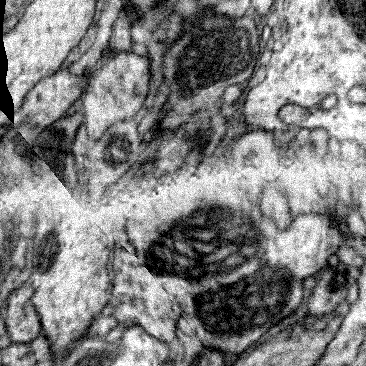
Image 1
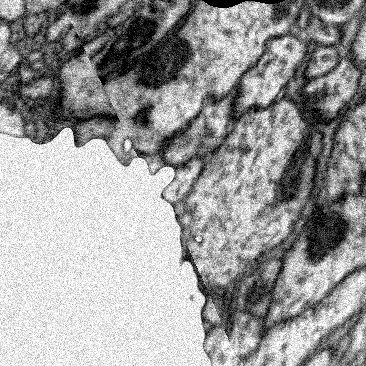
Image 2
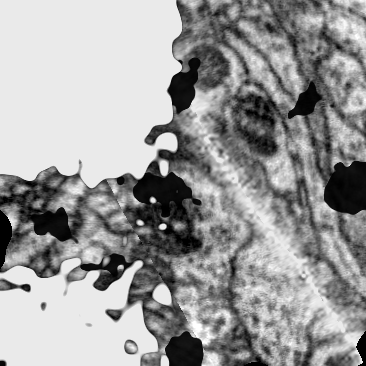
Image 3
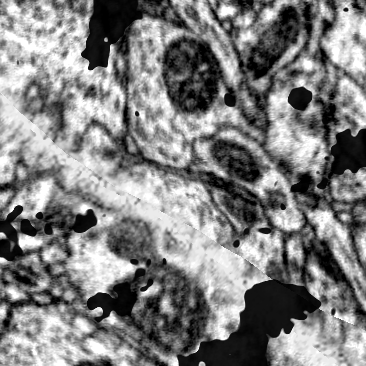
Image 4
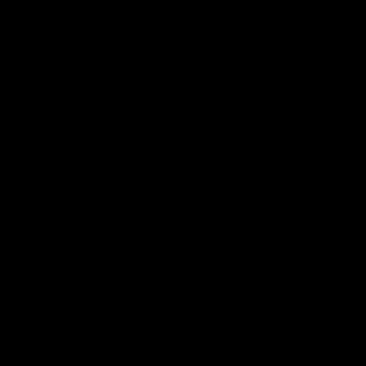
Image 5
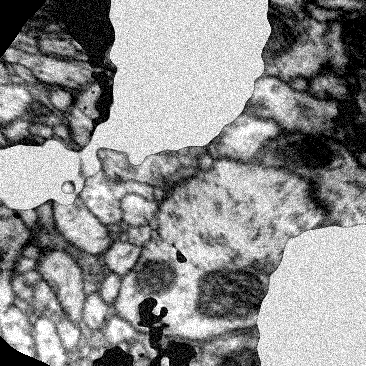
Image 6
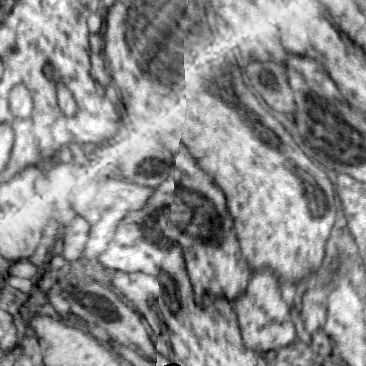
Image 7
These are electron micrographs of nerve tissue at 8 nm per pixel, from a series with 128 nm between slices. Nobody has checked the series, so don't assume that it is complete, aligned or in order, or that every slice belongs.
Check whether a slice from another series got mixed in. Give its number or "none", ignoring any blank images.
none

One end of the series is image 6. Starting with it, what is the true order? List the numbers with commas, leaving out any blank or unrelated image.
6, 4, 3, 1, 7, 2

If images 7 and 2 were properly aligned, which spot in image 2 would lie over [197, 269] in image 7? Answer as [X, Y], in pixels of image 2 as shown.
[207, 85]

